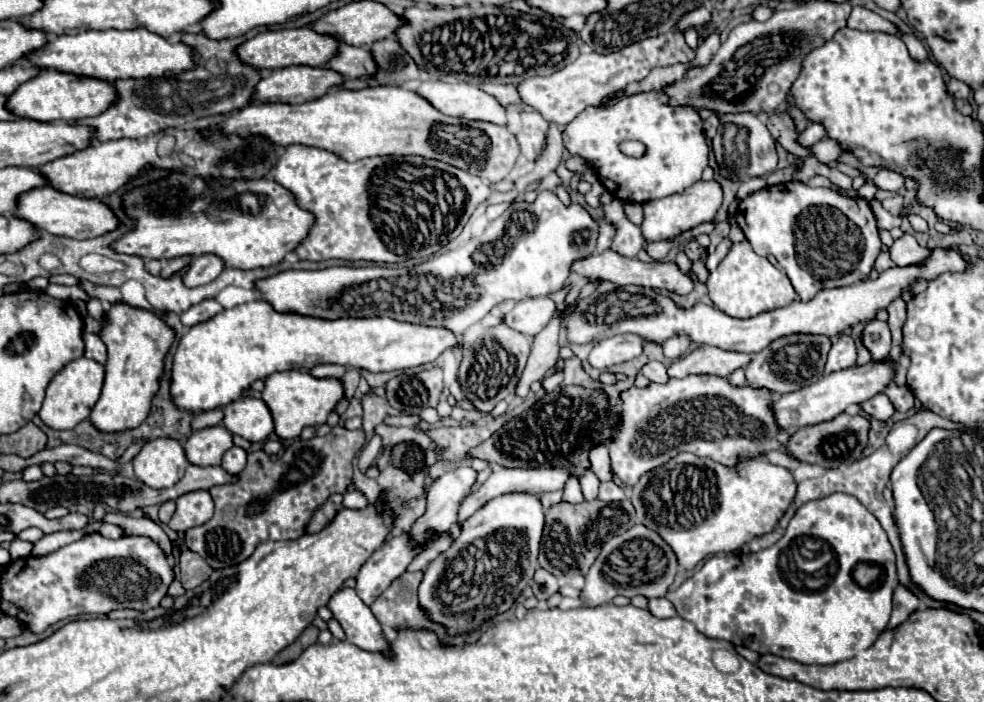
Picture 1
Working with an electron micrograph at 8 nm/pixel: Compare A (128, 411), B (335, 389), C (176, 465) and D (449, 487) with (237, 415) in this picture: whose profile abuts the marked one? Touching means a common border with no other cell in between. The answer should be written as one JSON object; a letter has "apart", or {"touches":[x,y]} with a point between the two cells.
{"A":"apart","B":{"touches":[270,413]},"C":"apart","D":"apart"}

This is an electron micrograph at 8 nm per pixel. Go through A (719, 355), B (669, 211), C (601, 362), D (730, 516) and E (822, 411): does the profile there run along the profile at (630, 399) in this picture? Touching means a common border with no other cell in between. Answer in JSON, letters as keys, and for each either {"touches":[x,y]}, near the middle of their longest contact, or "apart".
{"A":{"touches":[699,374]},"B":"apart","C":"apart","D":{"touches":[697,455]},"E":{"touches":[773,416]}}

